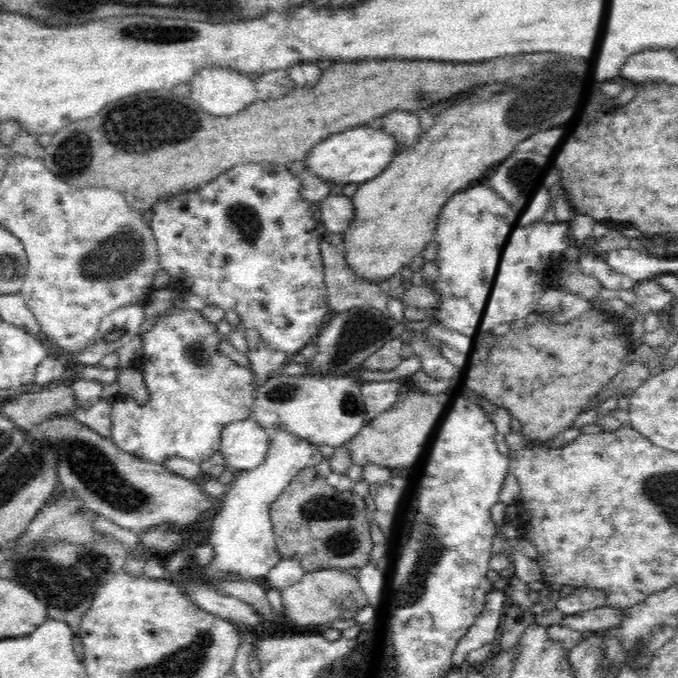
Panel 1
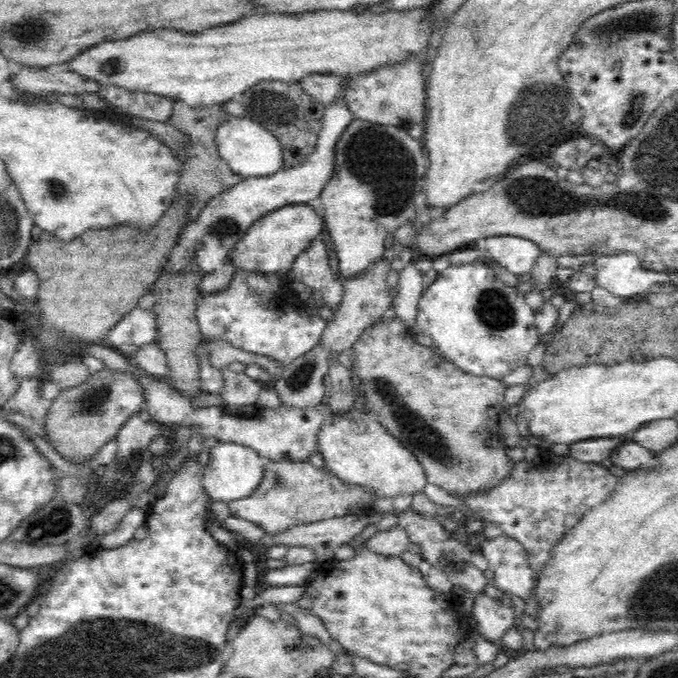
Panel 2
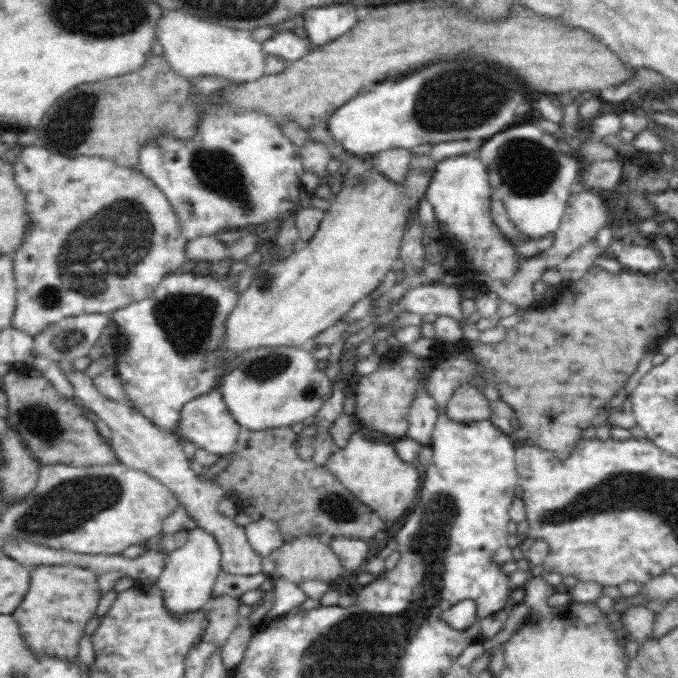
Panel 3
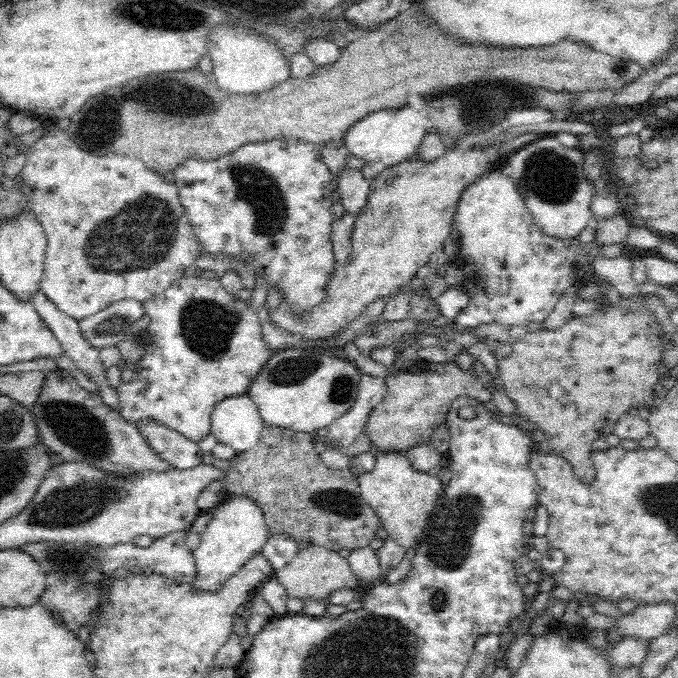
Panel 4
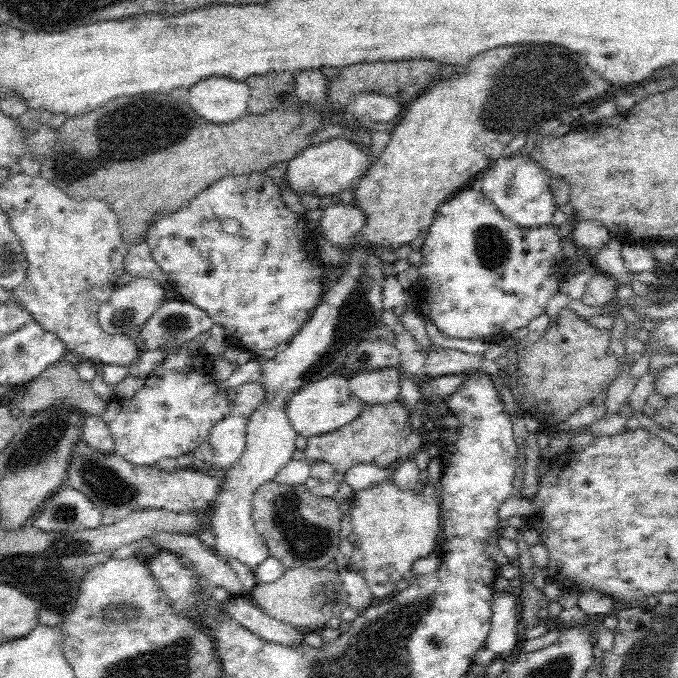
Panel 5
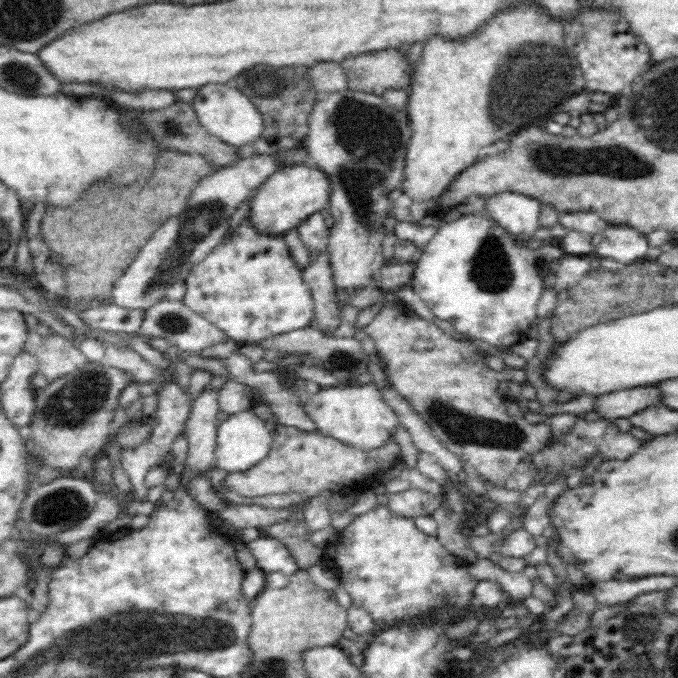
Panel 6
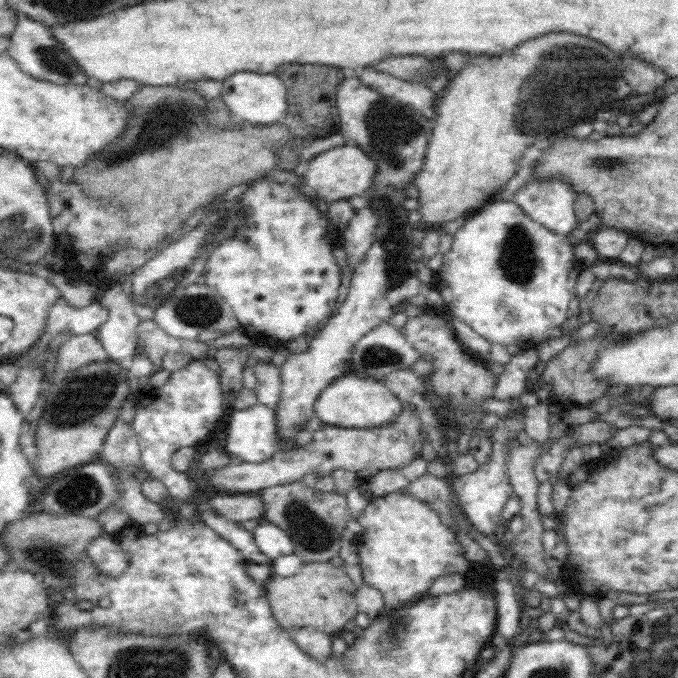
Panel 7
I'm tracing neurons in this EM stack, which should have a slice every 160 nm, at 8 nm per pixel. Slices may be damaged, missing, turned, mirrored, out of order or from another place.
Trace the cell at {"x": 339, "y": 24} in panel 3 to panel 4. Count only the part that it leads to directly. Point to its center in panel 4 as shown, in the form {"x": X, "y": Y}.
{"x": 373, "y": 11}

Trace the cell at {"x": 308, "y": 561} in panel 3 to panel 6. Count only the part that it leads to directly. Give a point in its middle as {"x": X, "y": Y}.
{"x": 286, "y": 623}

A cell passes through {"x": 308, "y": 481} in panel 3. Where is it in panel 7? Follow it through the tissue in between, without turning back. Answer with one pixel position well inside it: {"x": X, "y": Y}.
{"x": 316, "y": 522}

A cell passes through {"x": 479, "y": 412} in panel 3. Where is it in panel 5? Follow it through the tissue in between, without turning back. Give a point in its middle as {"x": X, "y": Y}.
{"x": 381, "y": 437}

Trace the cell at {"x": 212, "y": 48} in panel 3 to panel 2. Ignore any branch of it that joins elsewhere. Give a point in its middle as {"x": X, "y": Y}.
{"x": 250, "y": 151}

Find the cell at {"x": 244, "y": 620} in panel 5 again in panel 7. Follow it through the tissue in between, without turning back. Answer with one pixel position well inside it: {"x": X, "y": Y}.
{"x": 318, "y": 645}

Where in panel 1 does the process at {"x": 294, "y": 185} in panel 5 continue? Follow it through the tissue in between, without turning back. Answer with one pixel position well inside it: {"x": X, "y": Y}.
{"x": 352, "y": 159}

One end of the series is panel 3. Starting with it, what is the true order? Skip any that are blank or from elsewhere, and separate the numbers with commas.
3, 4, 1, 5, 7, 6, 2

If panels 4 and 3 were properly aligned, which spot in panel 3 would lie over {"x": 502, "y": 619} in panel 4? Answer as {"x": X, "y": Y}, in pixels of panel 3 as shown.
{"x": 487, "y": 610}

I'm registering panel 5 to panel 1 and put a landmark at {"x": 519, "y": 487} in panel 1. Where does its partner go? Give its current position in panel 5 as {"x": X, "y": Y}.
{"x": 533, "y": 492}

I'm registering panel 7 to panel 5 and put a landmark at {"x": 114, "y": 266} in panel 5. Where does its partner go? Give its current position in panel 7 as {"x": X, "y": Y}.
{"x": 141, "y": 251}

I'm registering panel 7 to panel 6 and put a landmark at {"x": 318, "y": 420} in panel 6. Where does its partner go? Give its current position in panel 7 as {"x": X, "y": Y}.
{"x": 338, "y": 413}

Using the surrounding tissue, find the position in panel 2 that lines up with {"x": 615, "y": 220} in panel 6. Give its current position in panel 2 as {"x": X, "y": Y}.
{"x": 619, "y": 262}

